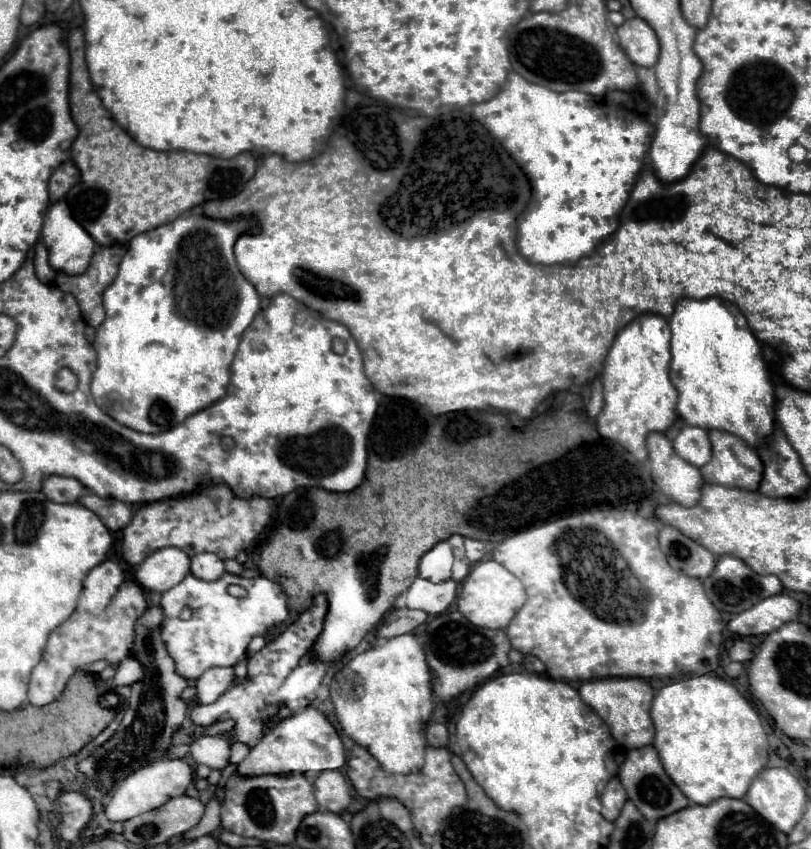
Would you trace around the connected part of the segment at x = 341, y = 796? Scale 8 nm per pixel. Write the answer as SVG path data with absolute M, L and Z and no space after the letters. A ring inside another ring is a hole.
M341 771L319 773L315 779L315 799L319 803L319 811L341 813L351 803L351 787Z

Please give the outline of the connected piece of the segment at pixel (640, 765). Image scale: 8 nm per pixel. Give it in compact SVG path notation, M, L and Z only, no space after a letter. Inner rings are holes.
M653 745L641 747L641 749L631 749L625 757L625 763L619 769L619 781L623 783L627 797L637 805L637 809L649 819L657 821L661 817L667 817L669 813L675 813L677 809L683 809L689 805L689 799L675 787L675 783L669 779L665 773L657 749Z

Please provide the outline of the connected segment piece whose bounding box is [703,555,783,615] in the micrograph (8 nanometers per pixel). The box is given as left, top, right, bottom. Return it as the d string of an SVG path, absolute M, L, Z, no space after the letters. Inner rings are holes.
M721 555L719 557L715 571L707 579L703 579L703 587L705 587L705 593L707 593L709 601L713 601L713 605L719 611L733 613L733 615L753 607L757 601L763 601L765 597L773 597L773 595L783 591L783 585L779 581L779 577L757 575L753 569L749 569L749 565L745 565L745 561L741 561L733 555Z

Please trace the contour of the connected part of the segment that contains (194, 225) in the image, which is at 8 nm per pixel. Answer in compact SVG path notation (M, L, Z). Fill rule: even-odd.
M191 211L189 215L181 215L171 223L159 225L157 229L145 231L135 235L129 243L127 243L127 253L121 259L117 277L113 279L113 285L109 285L103 291L103 307L105 307L105 321L97 327L97 337L95 337L95 351L97 351L97 369L93 373L93 383L91 383L91 393L95 397L95 403L109 415L113 417L117 423L141 431L141 433L161 433L167 431L171 427L175 427L177 423L185 421L189 415L213 405L213 401L219 401L225 395L225 389L229 385L229 367L231 361L235 357L237 345L241 341L243 331L249 327L249 323L253 321L255 313L259 311L259 295L253 289L253 285L237 271L233 271L233 267L229 265L227 259L235 259L233 255L233 245L241 235L253 235L257 233L257 221L255 219L245 219L245 217L237 217L231 221L217 221L211 217L205 217L199 211Z

